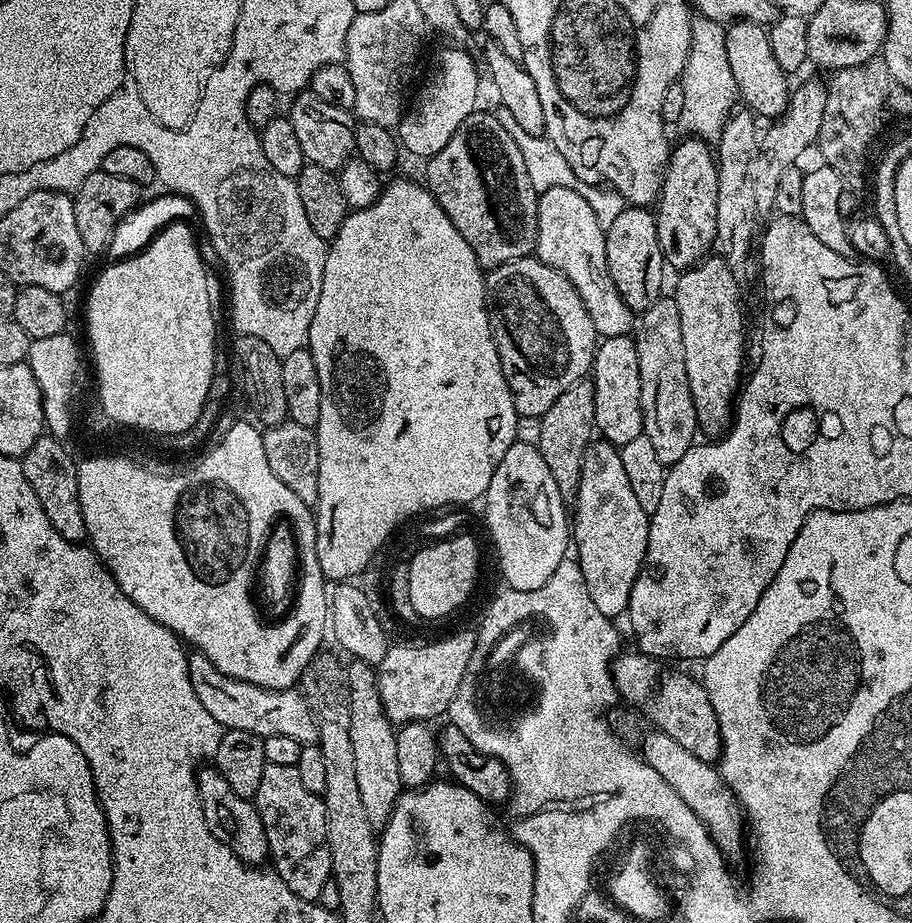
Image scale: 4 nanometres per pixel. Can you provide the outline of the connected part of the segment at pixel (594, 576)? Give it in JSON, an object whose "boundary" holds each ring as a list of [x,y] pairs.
{"boundary":[[[597,439],[584,452],[582,478],[578,484],[578,494],[574,505],[574,523],[571,525],[570,532],[574,537],[575,559],[580,562],[582,578],[586,578],[586,590],[594,606],[598,606],[602,614],[619,618],[628,611],[630,590],[634,590],[634,582],[646,558],[649,519],[650,513],[642,510],[634,494],[634,486],[630,486],[630,478],[626,478],[626,469],[622,467],[619,447],[606,439]]]}

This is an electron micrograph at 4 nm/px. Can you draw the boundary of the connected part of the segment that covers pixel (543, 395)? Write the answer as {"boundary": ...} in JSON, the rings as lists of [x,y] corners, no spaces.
{"boundary":[[[535,255],[500,264],[485,275],[484,304],[488,308],[492,337],[517,416],[543,416],[568,387],[591,373],[598,343],[594,322],[590,322],[590,314],[586,314],[578,290],[574,290],[557,268],[543,264]]]}

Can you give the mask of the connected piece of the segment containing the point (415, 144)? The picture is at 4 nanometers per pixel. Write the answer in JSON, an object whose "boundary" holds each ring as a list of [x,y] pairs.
{"boundary":[[[448,46],[452,48],[444,48],[436,56],[436,65],[432,68],[432,73],[424,80],[424,85],[420,88],[420,93],[416,96],[416,105],[409,107],[404,115],[400,117],[398,125],[398,143],[405,153],[408,152],[412,156],[421,156],[427,158],[438,154],[438,150],[442,150],[442,146],[446,146],[446,142],[450,142],[450,138],[454,138],[454,130],[458,130],[458,126],[462,126],[462,122],[466,122],[466,118],[470,118],[470,114],[477,111],[476,95],[480,92],[480,76],[476,73],[476,64],[472,61],[472,56],[468,52],[463,52],[463,47]]]}

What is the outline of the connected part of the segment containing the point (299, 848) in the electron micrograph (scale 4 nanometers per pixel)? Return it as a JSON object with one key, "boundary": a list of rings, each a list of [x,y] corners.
{"boundary":[[[265,763],[254,803],[266,830],[270,864],[278,878],[282,878],[282,882],[286,882],[286,886],[290,886],[290,890],[294,890],[298,898],[317,901],[322,886],[332,879],[332,859],[330,846],[326,843],[328,831],[323,799],[302,786],[302,777],[296,766]]]}

